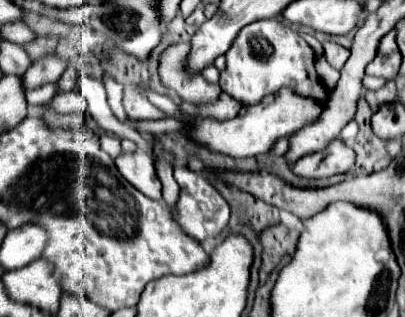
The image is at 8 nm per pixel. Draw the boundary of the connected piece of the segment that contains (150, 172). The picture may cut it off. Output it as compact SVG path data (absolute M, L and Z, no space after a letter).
M122 153L116 159L116 167L122 173L122 177L132 183L138 191L142 191L150 199L162 199L162 187L160 179L156 179L156 167L154 161L142 153Z

